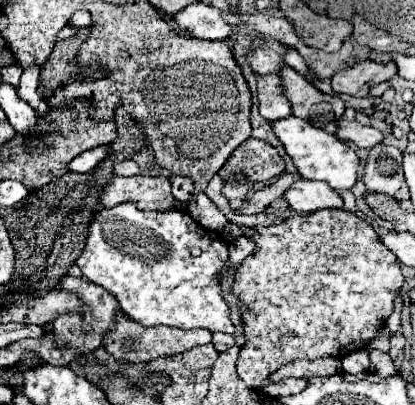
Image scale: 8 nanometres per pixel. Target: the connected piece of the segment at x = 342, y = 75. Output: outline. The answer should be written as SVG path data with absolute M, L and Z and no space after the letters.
M372 60L358 62L350 70L342 70L332 78L332 90L336 94L350 94L350 96L368 96L368 88L380 82L390 80L396 76L394 64L378 64Z

